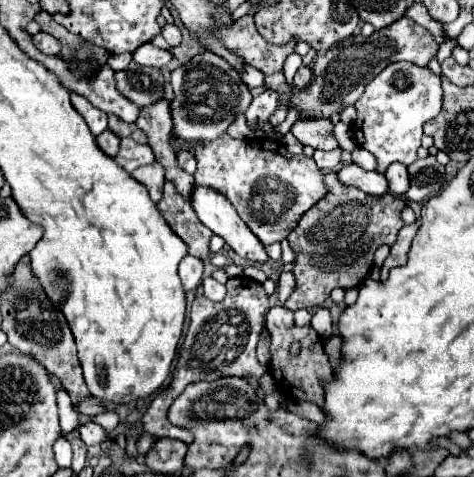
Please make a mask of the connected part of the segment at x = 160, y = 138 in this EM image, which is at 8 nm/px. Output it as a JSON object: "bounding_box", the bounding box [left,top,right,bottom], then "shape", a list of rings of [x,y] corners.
{"bounding_box":[135,99,195,199],"shape":[[[159,99],[151,105],[141,107],[139,119],[135,121],[135,125],[147,133],[155,159],[165,169],[165,179],[173,181],[177,191],[185,199],[189,199],[189,191],[193,189],[195,179],[193,179],[193,175],[185,173],[177,163],[177,155],[171,145],[171,125],[173,123],[169,119],[169,103],[165,99]]]}

